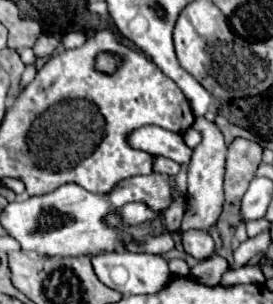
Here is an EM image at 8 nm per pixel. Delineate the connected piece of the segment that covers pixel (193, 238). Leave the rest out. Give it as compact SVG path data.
M188 230L182 234L182 244L186 248L186 252L196 258L196 260L206 260L210 256L214 256L214 240L208 232L204 230Z

